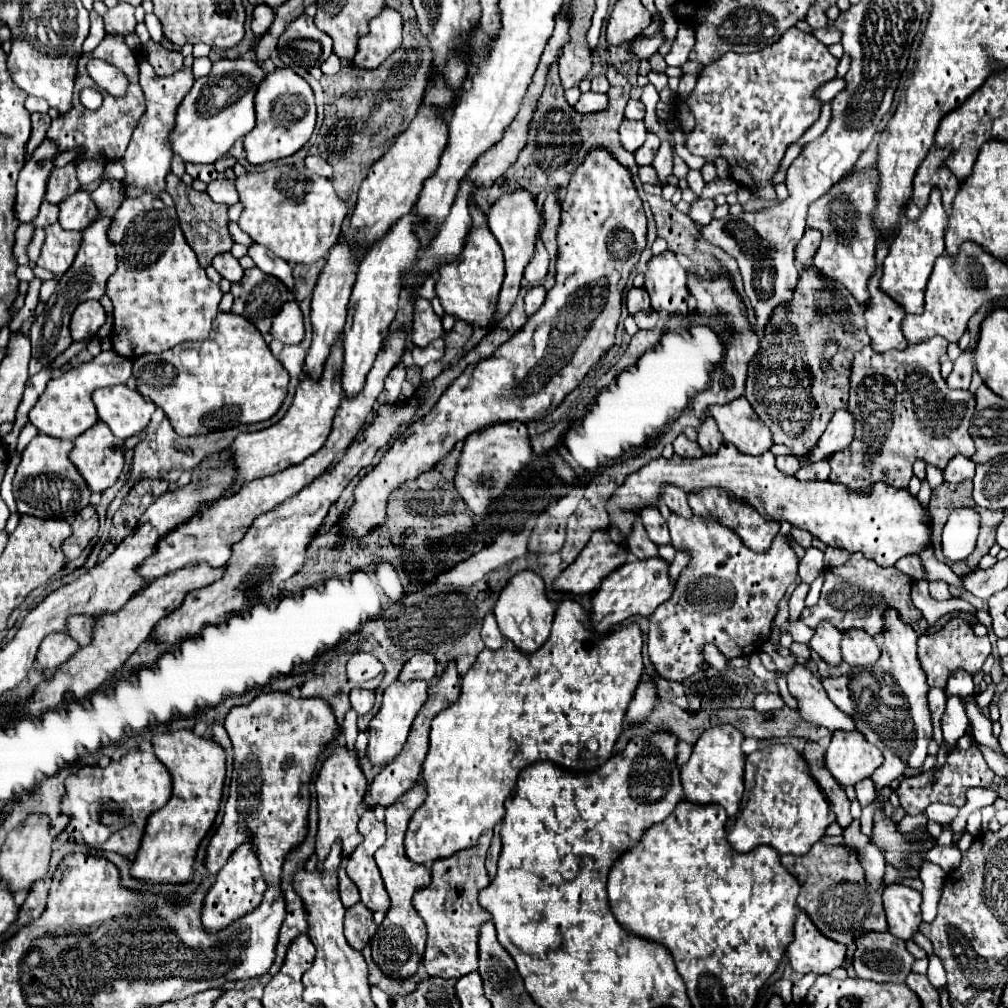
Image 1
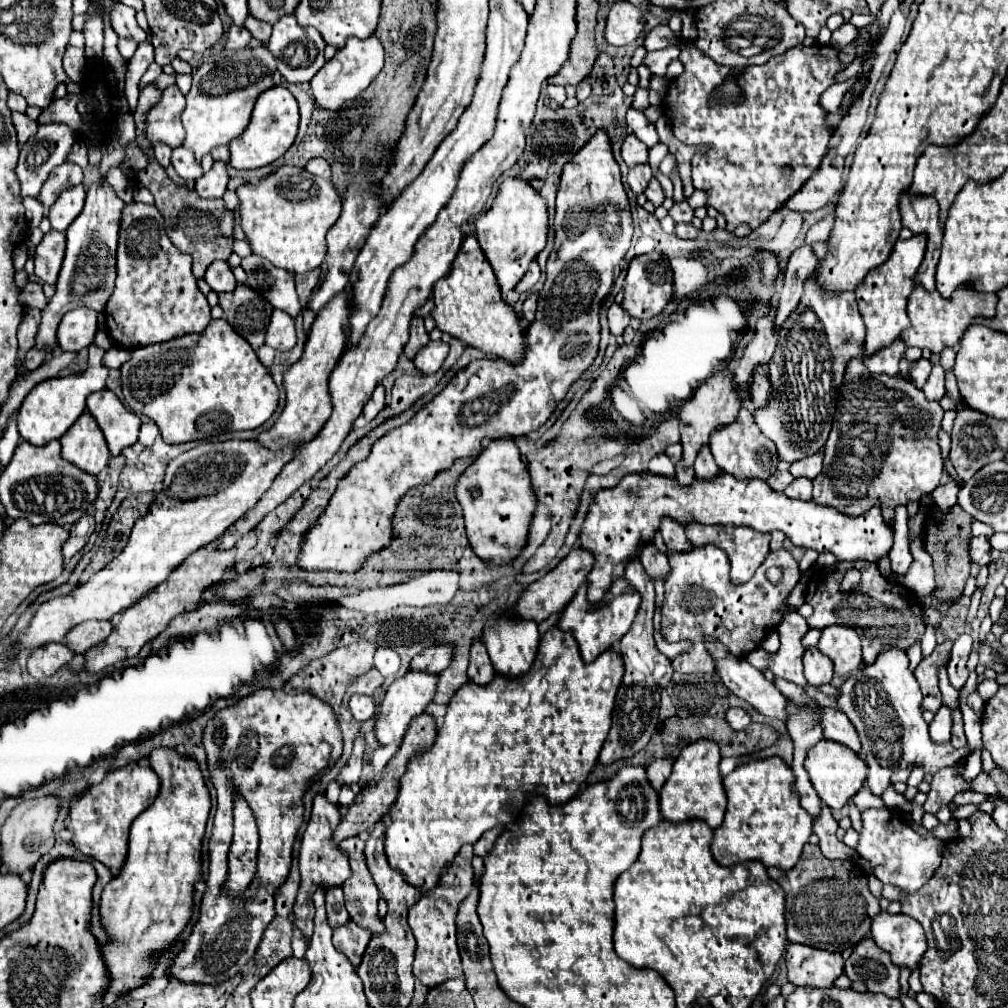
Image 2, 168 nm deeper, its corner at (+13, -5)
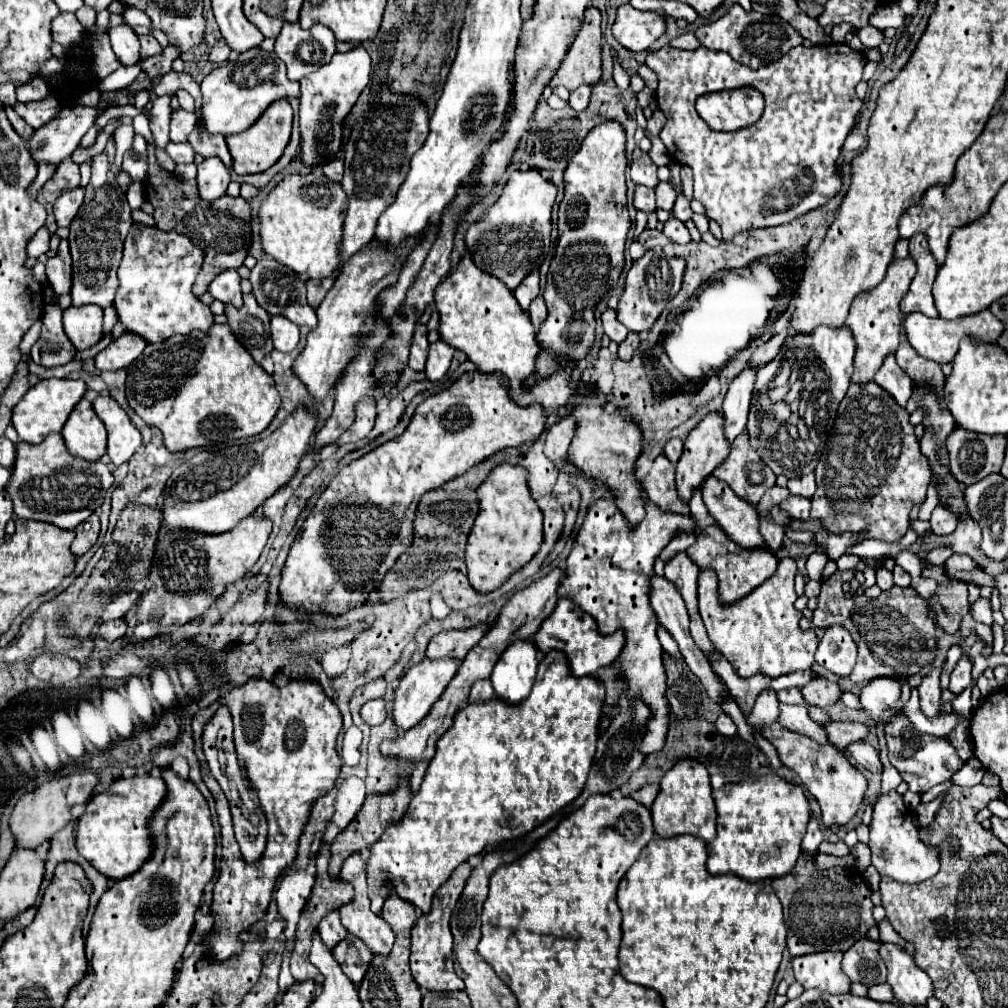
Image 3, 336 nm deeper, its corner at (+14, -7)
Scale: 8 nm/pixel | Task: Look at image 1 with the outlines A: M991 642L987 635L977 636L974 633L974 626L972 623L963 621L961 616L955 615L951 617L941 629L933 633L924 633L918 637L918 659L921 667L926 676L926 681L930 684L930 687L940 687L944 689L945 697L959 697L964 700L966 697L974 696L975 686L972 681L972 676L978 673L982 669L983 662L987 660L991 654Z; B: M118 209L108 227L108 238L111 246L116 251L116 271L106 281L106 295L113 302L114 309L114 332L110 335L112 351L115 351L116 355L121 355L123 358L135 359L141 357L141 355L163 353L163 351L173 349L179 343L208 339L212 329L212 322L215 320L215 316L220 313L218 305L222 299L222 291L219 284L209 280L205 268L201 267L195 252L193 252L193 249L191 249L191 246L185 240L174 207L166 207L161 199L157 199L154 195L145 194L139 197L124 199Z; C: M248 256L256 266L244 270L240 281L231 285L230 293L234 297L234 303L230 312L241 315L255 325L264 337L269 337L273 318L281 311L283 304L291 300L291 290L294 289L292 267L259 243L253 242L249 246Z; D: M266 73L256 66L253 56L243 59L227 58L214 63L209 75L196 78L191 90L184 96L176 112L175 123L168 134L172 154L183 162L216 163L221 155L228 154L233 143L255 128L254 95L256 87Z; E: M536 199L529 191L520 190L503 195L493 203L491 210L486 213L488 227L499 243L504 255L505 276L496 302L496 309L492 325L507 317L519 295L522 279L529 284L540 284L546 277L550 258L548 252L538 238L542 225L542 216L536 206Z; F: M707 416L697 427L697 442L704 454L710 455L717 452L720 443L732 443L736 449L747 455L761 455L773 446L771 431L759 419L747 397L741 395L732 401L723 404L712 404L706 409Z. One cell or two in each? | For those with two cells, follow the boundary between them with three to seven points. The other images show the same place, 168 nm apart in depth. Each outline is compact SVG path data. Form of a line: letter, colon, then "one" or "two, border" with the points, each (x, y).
A: two, border (971, 676), (963, 668), (957, 668), (946, 679), (944, 688)
B: one
C: two, border (255, 266), (268, 274), (273, 274), (290, 291)
D: one
E: two, border (537, 237), (531, 257), (523, 269), (523, 278)
F: two, border (707, 415), (715, 421), (724, 441)

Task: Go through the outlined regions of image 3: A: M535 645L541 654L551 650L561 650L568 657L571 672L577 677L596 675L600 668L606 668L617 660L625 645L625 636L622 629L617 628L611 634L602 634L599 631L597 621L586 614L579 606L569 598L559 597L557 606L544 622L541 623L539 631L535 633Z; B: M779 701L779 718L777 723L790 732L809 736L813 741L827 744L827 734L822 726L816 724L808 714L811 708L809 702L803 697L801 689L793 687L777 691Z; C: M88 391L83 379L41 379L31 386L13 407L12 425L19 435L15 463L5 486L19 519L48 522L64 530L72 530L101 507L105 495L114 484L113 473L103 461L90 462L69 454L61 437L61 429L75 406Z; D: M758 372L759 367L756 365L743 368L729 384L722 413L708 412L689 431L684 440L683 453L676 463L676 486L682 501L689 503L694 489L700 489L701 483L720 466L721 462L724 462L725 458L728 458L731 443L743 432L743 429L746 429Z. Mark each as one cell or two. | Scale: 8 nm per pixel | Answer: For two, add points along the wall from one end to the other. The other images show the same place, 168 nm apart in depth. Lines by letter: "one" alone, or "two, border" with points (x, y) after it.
A: one
B: two, border (779, 703), (802, 705), (806, 709)
C: two, border (59, 433), (49, 433), (38, 443), (20, 441)
D: two, border (722, 413), (721, 415), (724, 418), (724, 436), (730, 443)

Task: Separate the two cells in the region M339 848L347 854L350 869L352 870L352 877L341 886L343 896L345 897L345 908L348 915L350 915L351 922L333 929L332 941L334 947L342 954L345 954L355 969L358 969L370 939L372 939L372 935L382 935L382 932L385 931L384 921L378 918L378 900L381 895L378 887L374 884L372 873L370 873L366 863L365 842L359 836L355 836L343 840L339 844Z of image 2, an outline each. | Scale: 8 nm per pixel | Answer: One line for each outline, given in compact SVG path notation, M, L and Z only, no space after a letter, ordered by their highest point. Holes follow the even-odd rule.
M355 836L343 840L339 848L347 854L352 870L352 877L341 886L348 915L351 921L371 935L382 935L385 924L378 918L378 900L381 895L366 863L365 842Z
M354 921L333 929L333 944L336 949L348 957L355 969L362 962L364 952L372 939L372 935L365 928L358 927Z

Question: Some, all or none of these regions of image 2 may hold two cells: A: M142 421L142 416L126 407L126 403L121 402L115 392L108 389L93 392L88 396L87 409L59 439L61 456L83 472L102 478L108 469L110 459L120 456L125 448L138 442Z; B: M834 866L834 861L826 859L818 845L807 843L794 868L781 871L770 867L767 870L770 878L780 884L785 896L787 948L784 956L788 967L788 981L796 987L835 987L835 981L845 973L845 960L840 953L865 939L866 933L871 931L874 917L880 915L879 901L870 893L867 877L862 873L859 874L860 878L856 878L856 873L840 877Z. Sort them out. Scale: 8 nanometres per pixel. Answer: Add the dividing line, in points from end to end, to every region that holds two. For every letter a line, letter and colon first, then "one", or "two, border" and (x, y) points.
A: two, border (87, 409), (101, 429), (107, 447), (113, 456)
B: two, border (787, 943), (802, 943), (807, 946), (839, 953)

